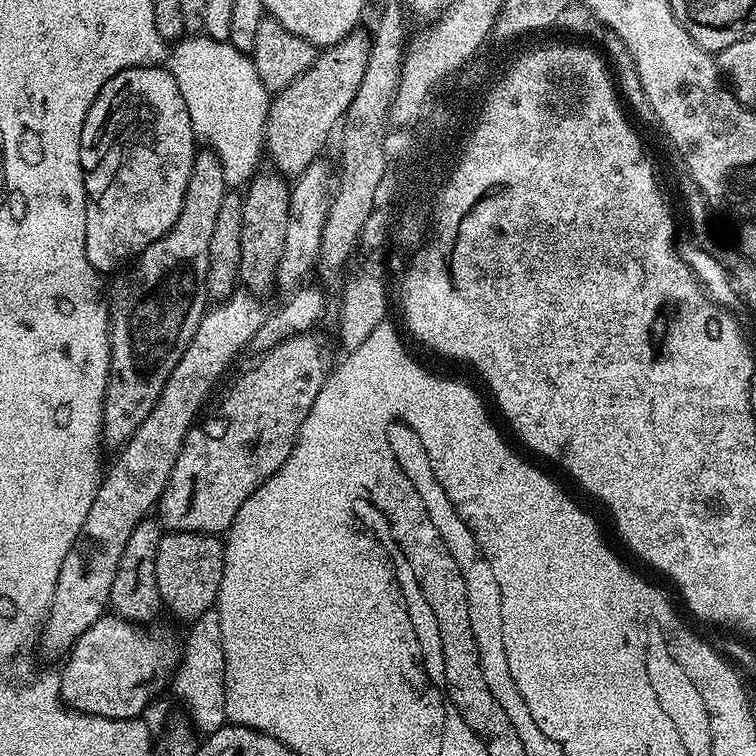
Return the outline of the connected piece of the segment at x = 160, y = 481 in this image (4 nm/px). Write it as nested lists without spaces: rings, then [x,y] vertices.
[[[237,290],[227,300],[219,301],[205,311],[204,317],[198,322],[198,330],[194,330],[194,338],[190,338],[190,346],[186,346],[182,358],[178,358],[178,366],[174,366],[174,374],[170,374],[170,378],[166,378],[166,386],[162,386],[162,398],[154,402],[154,410],[146,414],[146,422],[142,422],[127,444],[119,449],[120,457],[109,468],[107,465],[94,498],[94,506],[90,506],[90,514],[86,514],[86,522],[82,522],[82,530],[78,530],[74,546],[70,546],[70,554],[66,554],[62,561],[62,570],[58,570],[58,586],[54,586],[52,605],[43,617],[38,632],[46,651],[67,653],[76,639],[105,615],[114,573],[118,570],[118,561],[122,558],[122,550],[126,550],[130,534],[134,534],[134,526],[151,513],[148,512],[151,508],[153,511],[159,505],[160,495],[166,490],[166,482],[170,482],[170,474],[174,470],[174,462],[178,462],[184,440],[201,415],[200,407],[211,394],[220,375],[227,370],[228,363],[244,347],[247,349],[251,345],[258,326],[262,326],[266,309],[256,300],[259,299],[253,293]]]

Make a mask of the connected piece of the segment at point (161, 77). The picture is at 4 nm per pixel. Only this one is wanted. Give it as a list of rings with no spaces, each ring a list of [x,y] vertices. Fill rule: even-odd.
[[[145,66],[143,68],[123,68],[118,74],[114,74],[114,78],[110,78],[110,82],[106,82],[106,86],[102,86],[102,90],[96,93],[96,97],[90,102],[88,113],[86,114],[86,122],[82,126],[82,138],[80,139],[80,165],[84,171],[84,193],[88,201],[86,202],[86,258],[90,258],[90,266],[94,266],[94,270],[101,274],[107,272],[115,273],[117,270],[123,269],[129,262],[135,261],[142,250],[146,250],[146,246],[150,246],[158,238],[165,236],[174,226],[174,222],[178,220],[178,214],[182,212],[182,202],[186,198],[186,182],[190,182],[190,170],[194,166],[194,158],[198,151],[198,137],[192,123],[190,122],[190,110],[186,106],[186,102],[182,98],[182,90],[178,90],[178,82],[174,82],[171,72],[164,66]]]

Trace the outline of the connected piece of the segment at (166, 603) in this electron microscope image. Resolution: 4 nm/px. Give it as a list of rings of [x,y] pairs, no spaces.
[[[168,532],[158,546],[158,594],[160,603],[180,620],[193,622],[216,603],[222,582],[224,546],[221,537],[206,532]]]

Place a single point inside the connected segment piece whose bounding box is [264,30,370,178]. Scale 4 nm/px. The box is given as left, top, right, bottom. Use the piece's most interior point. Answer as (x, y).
(300, 121)

